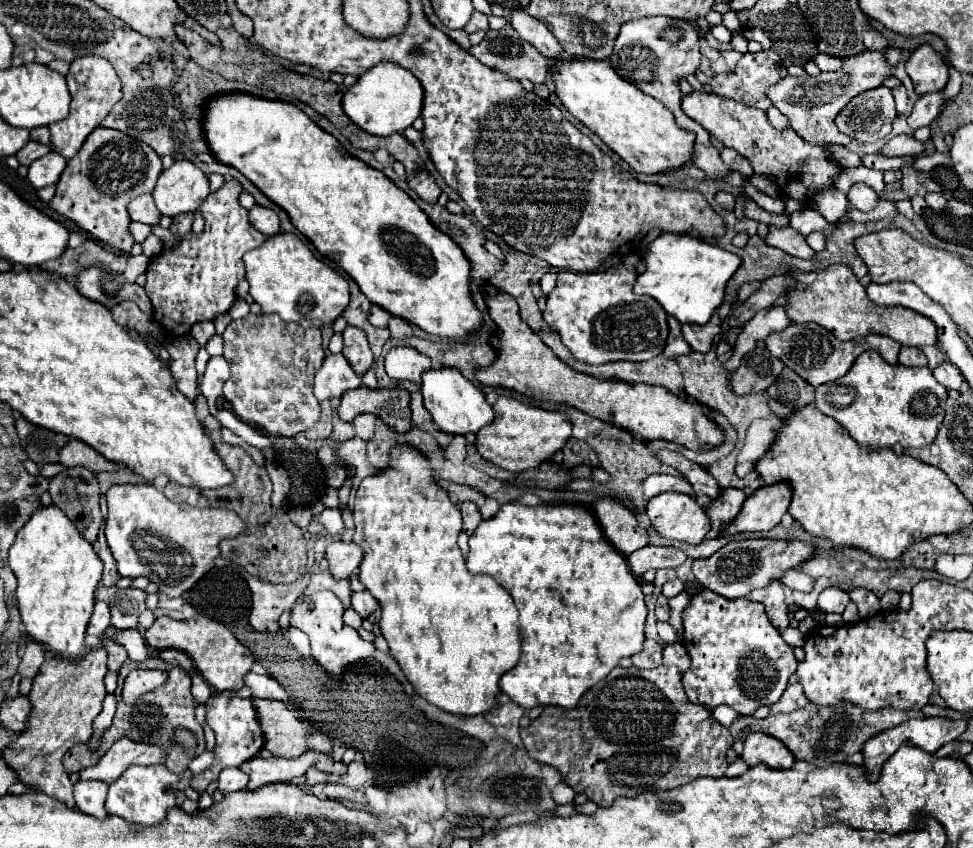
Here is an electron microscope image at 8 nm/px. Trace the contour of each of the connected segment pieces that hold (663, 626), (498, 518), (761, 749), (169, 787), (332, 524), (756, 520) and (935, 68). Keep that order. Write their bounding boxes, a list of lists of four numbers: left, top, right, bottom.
[[657,621,675,645],[465,503,647,709],[741,733,795,769],[105,765,179,825],[317,509,343,535],[721,483,791,535],[905,45,949,95]]

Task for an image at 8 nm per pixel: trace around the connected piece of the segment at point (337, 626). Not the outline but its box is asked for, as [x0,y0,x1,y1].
[291,591,375,677]

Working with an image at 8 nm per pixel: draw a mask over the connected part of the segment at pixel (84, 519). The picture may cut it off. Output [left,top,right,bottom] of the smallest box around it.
[49,467,103,543]

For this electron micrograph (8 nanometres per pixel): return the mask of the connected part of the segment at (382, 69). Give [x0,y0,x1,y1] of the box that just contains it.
[341,63,423,135]

